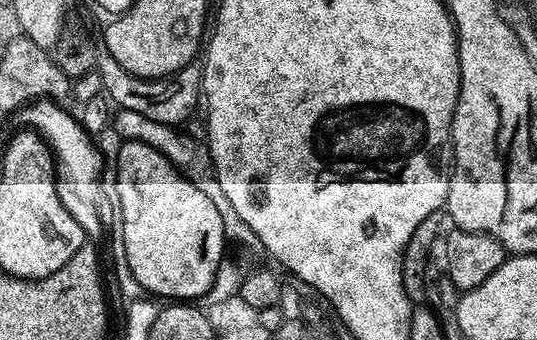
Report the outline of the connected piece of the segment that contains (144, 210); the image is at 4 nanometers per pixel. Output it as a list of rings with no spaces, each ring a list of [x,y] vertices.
[[[173,165],[167,168],[167,200],[121,200],[121,218],[124,219],[125,254],[128,256],[129,269],[132,270],[136,281],[143,287],[144,293],[154,294],[156,297],[171,296],[167,298],[175,302],[191,302],[194,301],[194,296],[203,296],[210,290],[211,283],[219,272],[219,263],[223,260],[225,221],[223,215],[217,210],[217,206],[213,206],[213,202],[209,202],[209,198],[205,198],[205,194],[201,194],[201,190],[197,190],[197,186],[183,177]]]

